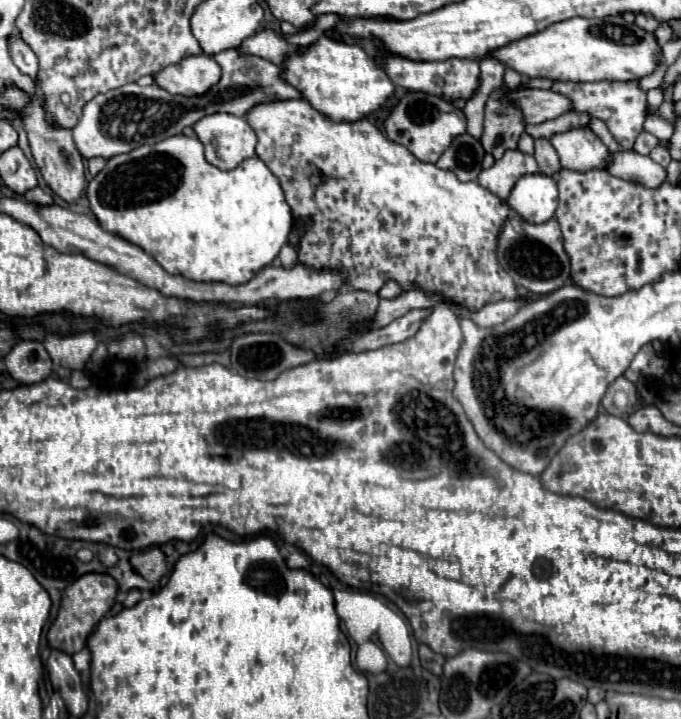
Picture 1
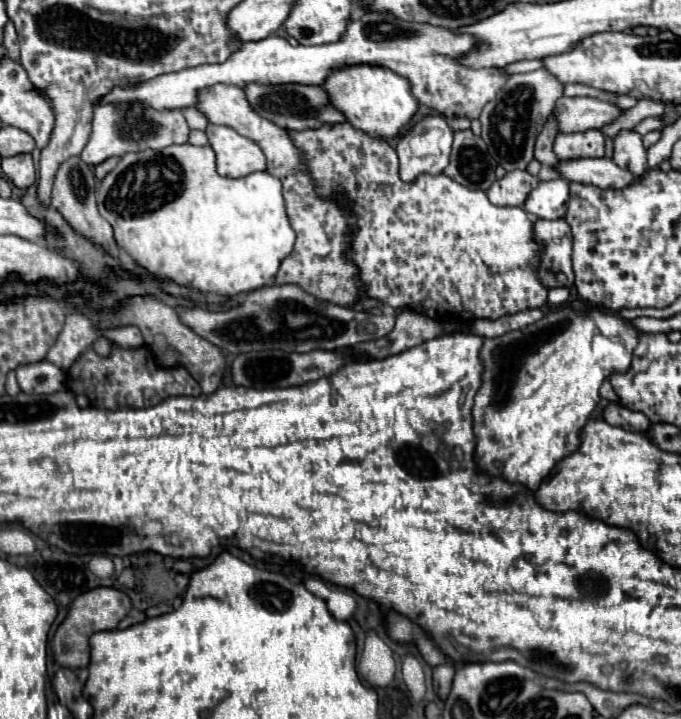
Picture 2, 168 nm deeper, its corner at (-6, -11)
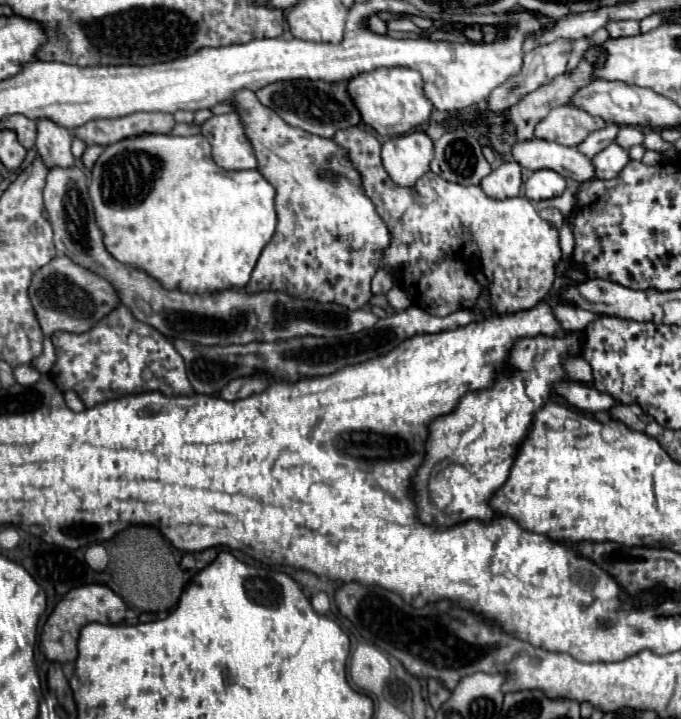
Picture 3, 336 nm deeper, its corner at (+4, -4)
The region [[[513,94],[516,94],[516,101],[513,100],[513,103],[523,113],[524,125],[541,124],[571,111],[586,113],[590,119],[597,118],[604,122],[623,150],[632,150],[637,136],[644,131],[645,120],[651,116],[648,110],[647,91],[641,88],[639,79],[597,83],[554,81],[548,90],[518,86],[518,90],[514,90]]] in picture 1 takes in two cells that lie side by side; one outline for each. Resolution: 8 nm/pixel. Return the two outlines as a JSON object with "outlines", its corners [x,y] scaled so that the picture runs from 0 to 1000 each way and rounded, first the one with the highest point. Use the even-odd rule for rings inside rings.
{"outlines":[[[[938,110],[877,115],[814,113],[809,124],[811,128],[834,135],[840,156],[860,157],[866,166],[877,164],[887,170],[915,209],[928,209],[935,189],[946,182],[947,167],[956,161],[952,153],[950,127],[941,122]]],[[[761,120],[761,125],[755,125],[753,131],[758,131],[758,140],[753,139],[753,143],[768,157],[769,174],[794,172],[838,156],[838,140],[834,135],[811,128],[811,124]]]]}

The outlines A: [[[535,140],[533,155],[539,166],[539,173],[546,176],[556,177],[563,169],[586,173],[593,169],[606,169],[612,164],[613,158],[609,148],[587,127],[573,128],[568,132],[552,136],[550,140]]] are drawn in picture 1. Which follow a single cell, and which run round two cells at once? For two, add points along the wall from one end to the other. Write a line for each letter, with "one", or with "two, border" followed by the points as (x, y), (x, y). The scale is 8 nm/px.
A: two, border (550, 140), (549, 142), (554, 148), (559, 158), (559, 163), (563, 168)

